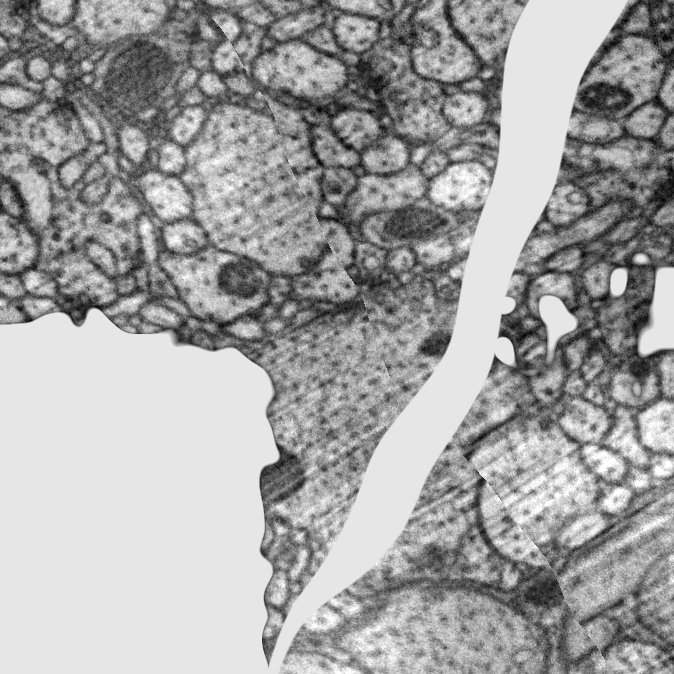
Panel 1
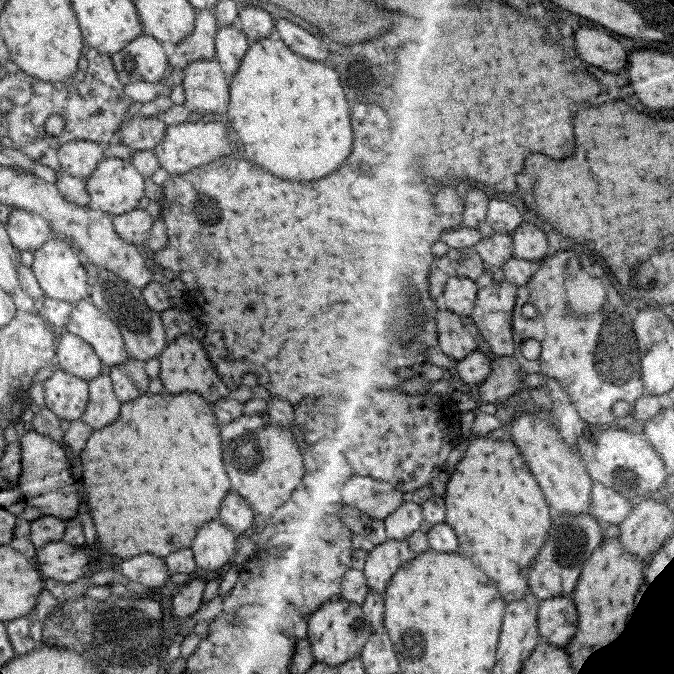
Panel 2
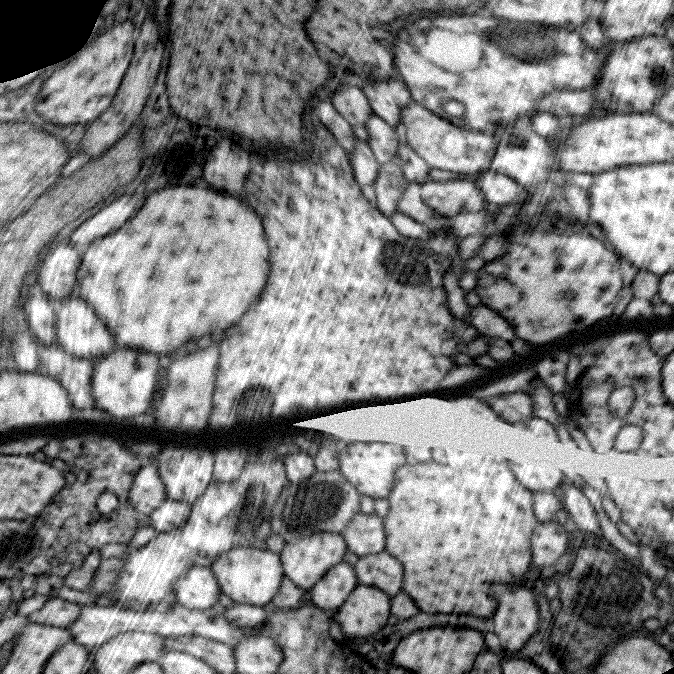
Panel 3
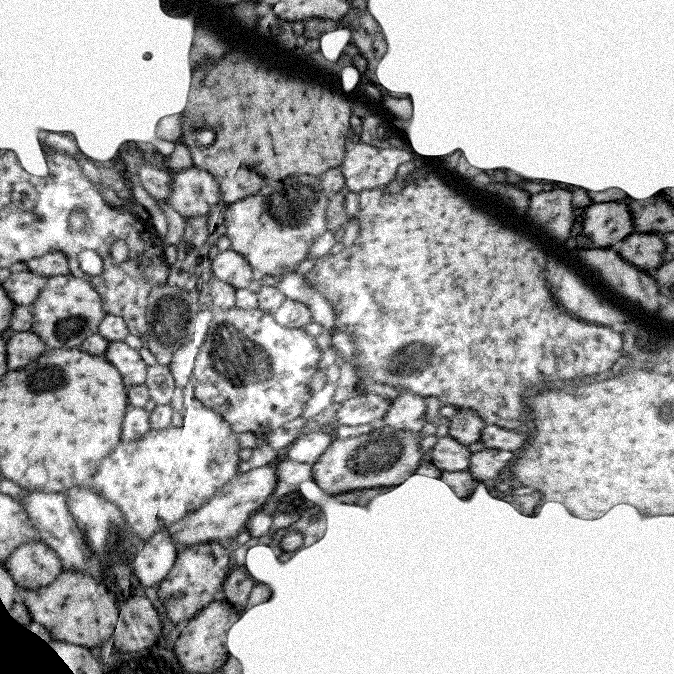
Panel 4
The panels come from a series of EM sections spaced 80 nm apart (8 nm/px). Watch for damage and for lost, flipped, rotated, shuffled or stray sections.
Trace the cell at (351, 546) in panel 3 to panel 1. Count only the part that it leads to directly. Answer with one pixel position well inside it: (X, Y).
(338, 183)

